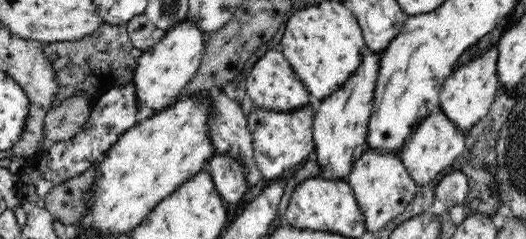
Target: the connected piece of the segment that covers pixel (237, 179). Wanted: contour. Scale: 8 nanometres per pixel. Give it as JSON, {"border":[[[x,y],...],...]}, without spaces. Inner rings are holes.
{"border":[[[222,154],[212,156],[206,167],[208,174],[212,176],[216,192],[231,209],[236,207],[236,203],[240,205],[244,203],[240,201],[242,197],[244,199],[249,197],[242,169],[238,160]]]}

